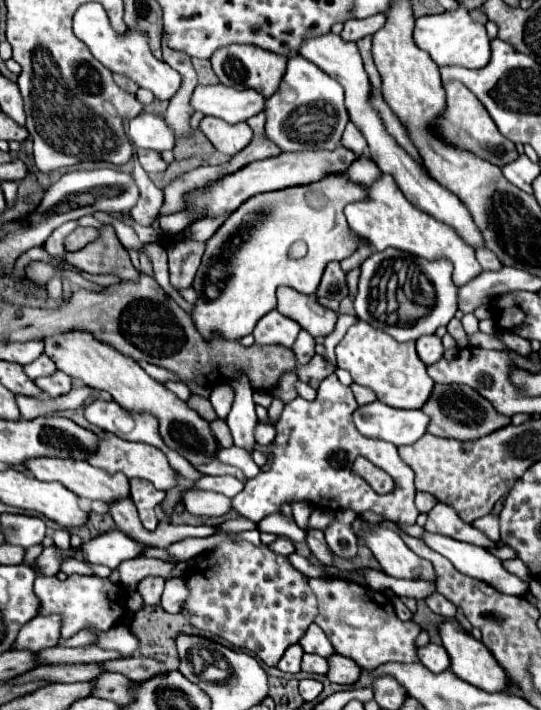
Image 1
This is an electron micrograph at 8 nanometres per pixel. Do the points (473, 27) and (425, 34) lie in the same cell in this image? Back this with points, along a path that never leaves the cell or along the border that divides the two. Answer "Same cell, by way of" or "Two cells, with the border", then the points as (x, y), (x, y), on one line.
Same cell, by way of (449, 34)

